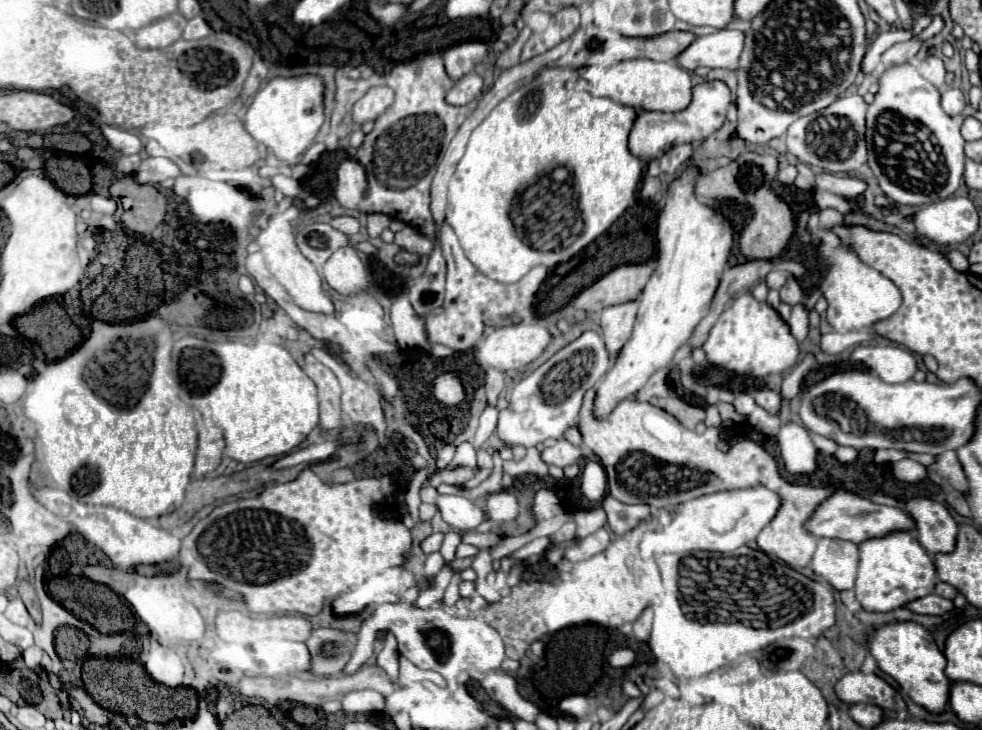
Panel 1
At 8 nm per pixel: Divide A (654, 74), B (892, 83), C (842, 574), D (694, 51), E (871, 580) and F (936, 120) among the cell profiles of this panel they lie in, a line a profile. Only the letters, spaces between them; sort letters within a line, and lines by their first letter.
A
B F
C
D
E

